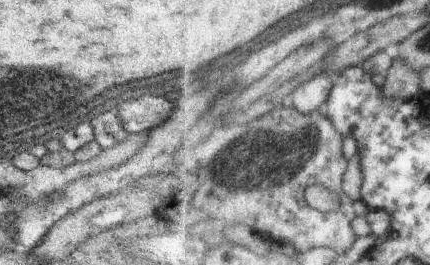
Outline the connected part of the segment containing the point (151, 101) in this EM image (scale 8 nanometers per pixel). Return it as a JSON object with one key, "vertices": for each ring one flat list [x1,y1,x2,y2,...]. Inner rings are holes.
{"vertices":[[133,95,125,97,121,107,115,113,122,121,122,128,127,134,146,132,161,125,173,111,174,103,171,103,165,95,163,97,151,97,141,95,133,99]]}

